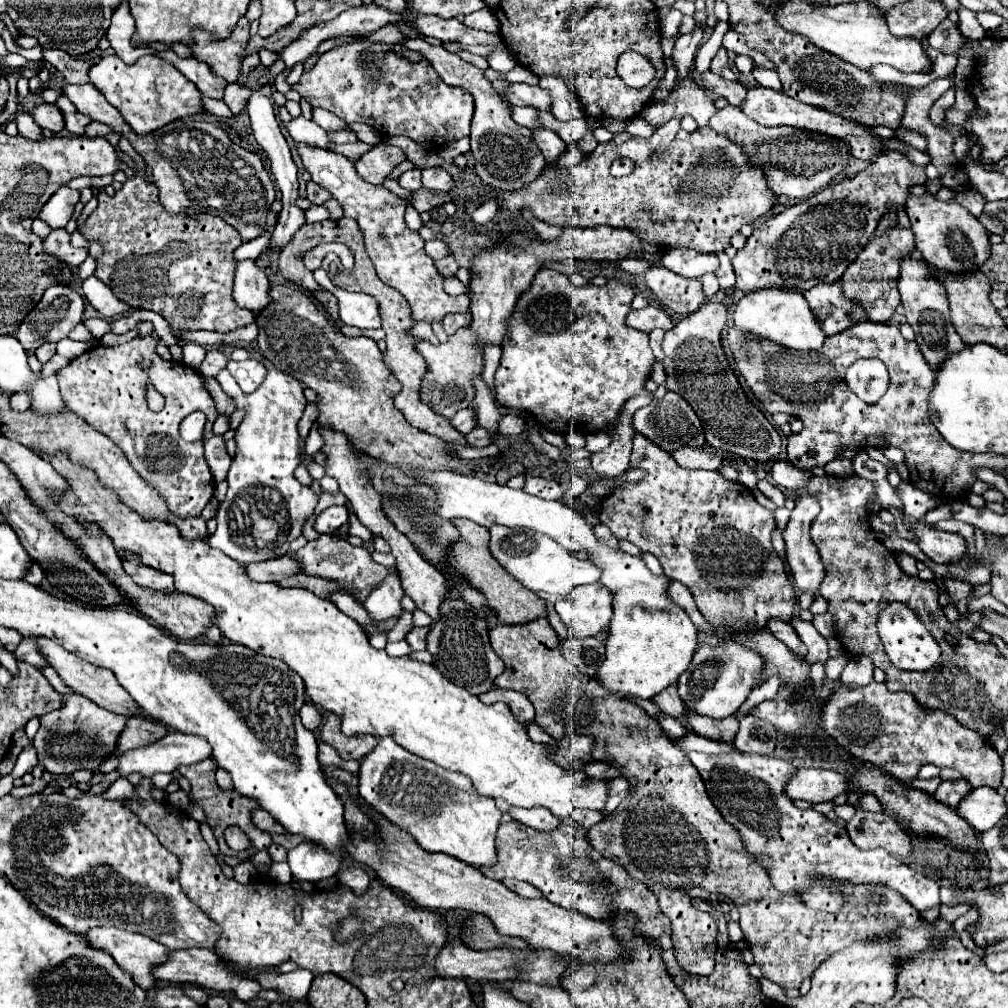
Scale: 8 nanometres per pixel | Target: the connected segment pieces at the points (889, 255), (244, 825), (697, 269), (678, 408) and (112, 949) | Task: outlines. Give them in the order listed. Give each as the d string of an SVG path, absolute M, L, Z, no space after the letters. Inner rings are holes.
M891 228L881 238L871 240L859 256L847 266L841 280L837 280L843 288L843 296L847 300L857 302L867 312L871 322L889 322L895 314L895 308L901 304L901 296L897 290L897 282L901 276L901 262L911 256L915 250L913 232L909 228Z
M205 758L205 760L201 760L201 762L183 766L183 768L181 768L181 774L183 774L183 776L189 780L189 784L191 784L193 800L205 810L207 822L209 822L209 826L213 828L213 834L215 834L215 838L217 838L217 842L219 842L219 850L221 850L225 856L235 856L235 858L239 858L239 860L249 860L257 850L269 848L271 836L269 836L267 832L255 828L253 822L251 822L251 810L257 808L257 804L253 804L249 798L241 796L239 792L233 792L233 790L231 790L231 792L223 792L223 790L217 786L217 782L215 782L215 770L217 770L217 764L213 764L211 758ZM229 826L239 826L239 828L247 834L247 838L251 840L251 846L249 846L247 850L235 852L235 850L231 850L231 848L227 846L227 842L223 840L223 832L225 832L225 828L229 828Z
M669 248L663 252L661 266L685 278L701 278L707 272L715 272L719 268L719 260L715 254L709 256L709 254L701 254L693 250Z
M667 392L661 400L651 402L645 408L639 408L633 414L633 422L631 428L639 434L643 434L645 438L649 438L653 444L657 444L661 450L665 452L675 452L683 446L689 448L703 448L707 444L705 434L703 434L703 426L701 420L697 418L697 414L693 412L693 408L679 396L673 392Z
M93 928L85 938L91 948L109 952L119 968L131 974L133 982L141 988L151 988L155 984L151 968L167 958L167 948L163 944L119 928Z

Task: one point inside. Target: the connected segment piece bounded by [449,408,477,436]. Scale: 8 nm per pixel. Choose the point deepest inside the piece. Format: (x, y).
(462, 421)

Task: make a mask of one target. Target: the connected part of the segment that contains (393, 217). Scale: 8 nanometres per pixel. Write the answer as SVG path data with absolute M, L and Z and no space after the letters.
M297 144L297 150L313 182L333 194L347 218L357 220L365 238L365 250L377 270L377 276L383 284L393 286L405 296L411 306L413 320L433 322L443 320L445 314L469 312L469 294L451 296L443 290L445 278L437 272L435 260L425 252L425 240L417 232L409 230L405 222L405 200L391 194L383 186L373 186L359 178L353 162L349 162L343 154L305 144Z

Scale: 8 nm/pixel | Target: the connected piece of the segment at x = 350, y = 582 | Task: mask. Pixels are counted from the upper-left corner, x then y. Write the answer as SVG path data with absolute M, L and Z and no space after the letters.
M321 534L317 540L307 542L305 548L301 548L293 554L293 558L301 564L301 572L321 576L321 578L333 578L333 580L339 580L341 586L345 586L349 590L353 588L353 592L357 594L357 602L361 602L361 604L363 604L365 596L369 594L369 588L373 588L373 584L377 584L377 580L381 580L381 576L395 572L395 570L387 570L385 566L379 566L377 562L373 562L371 554L363 546L353 546L351 542L331 536L331 534Z

